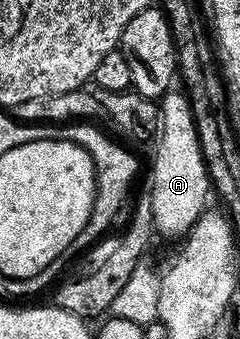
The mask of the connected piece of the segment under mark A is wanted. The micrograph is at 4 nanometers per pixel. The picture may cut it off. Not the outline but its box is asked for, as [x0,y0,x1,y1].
[153,91,211,237]

